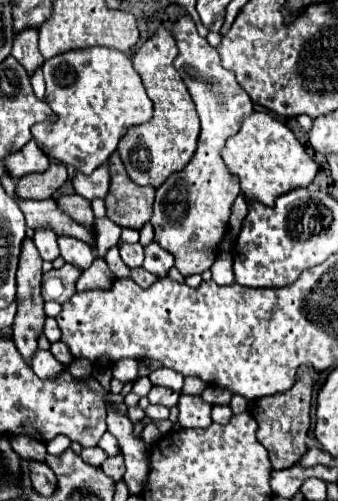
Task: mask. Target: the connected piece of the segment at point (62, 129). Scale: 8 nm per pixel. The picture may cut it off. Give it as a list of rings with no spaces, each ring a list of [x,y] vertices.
[[[89,47],[79,51],[77,49],[67,51],[53,59],[47,59],[43,63],[43,75],[47,83],[45,99],[53,109],[53,113],[57,115],[57,121],[33,125],[31,127],[33,139],[39,143],[45,155],[57,159],[59,163],[73,165],[81,173],[93,173],[99,165],[103,165],[109,159],[111,153],[117,151],[117,145],[129,127],[141,125],[153,117],[153,103],[147,97],[141,77],[133,69],[129,55],[125,55],[123,51],[111,47]]]

